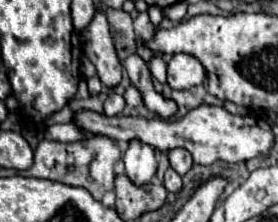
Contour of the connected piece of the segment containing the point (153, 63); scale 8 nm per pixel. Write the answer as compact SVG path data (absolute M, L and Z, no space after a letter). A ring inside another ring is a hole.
M152 57L150 61L148 61L148 69L150 69L150 73L158 79L158 81L164 81L166 79L166 63L164 63L164 59L162 57Z

